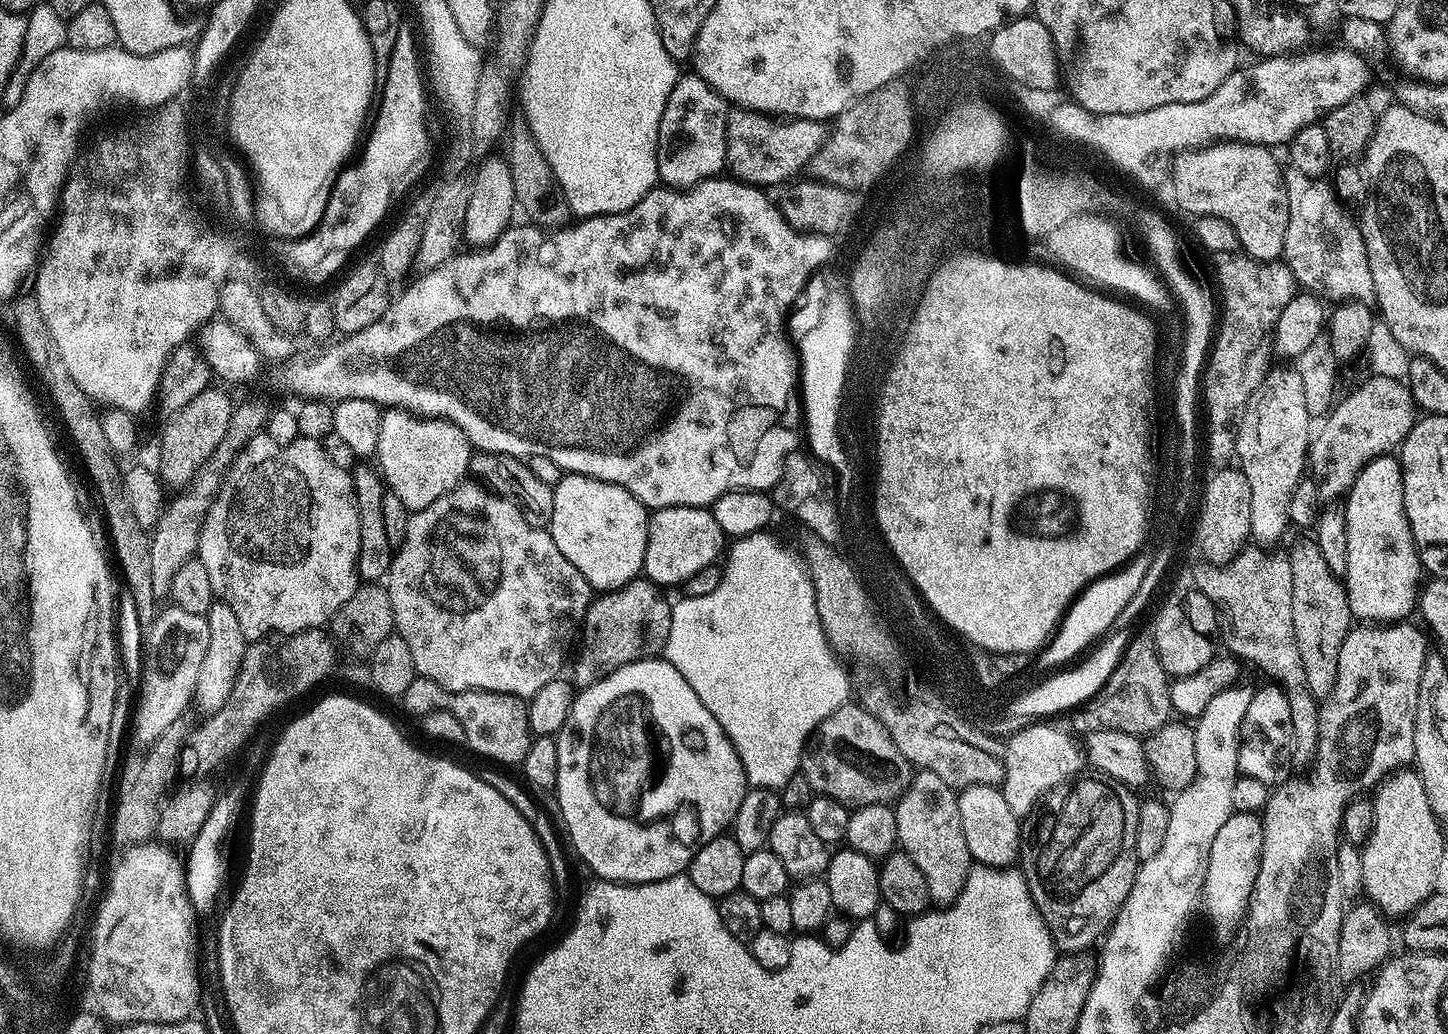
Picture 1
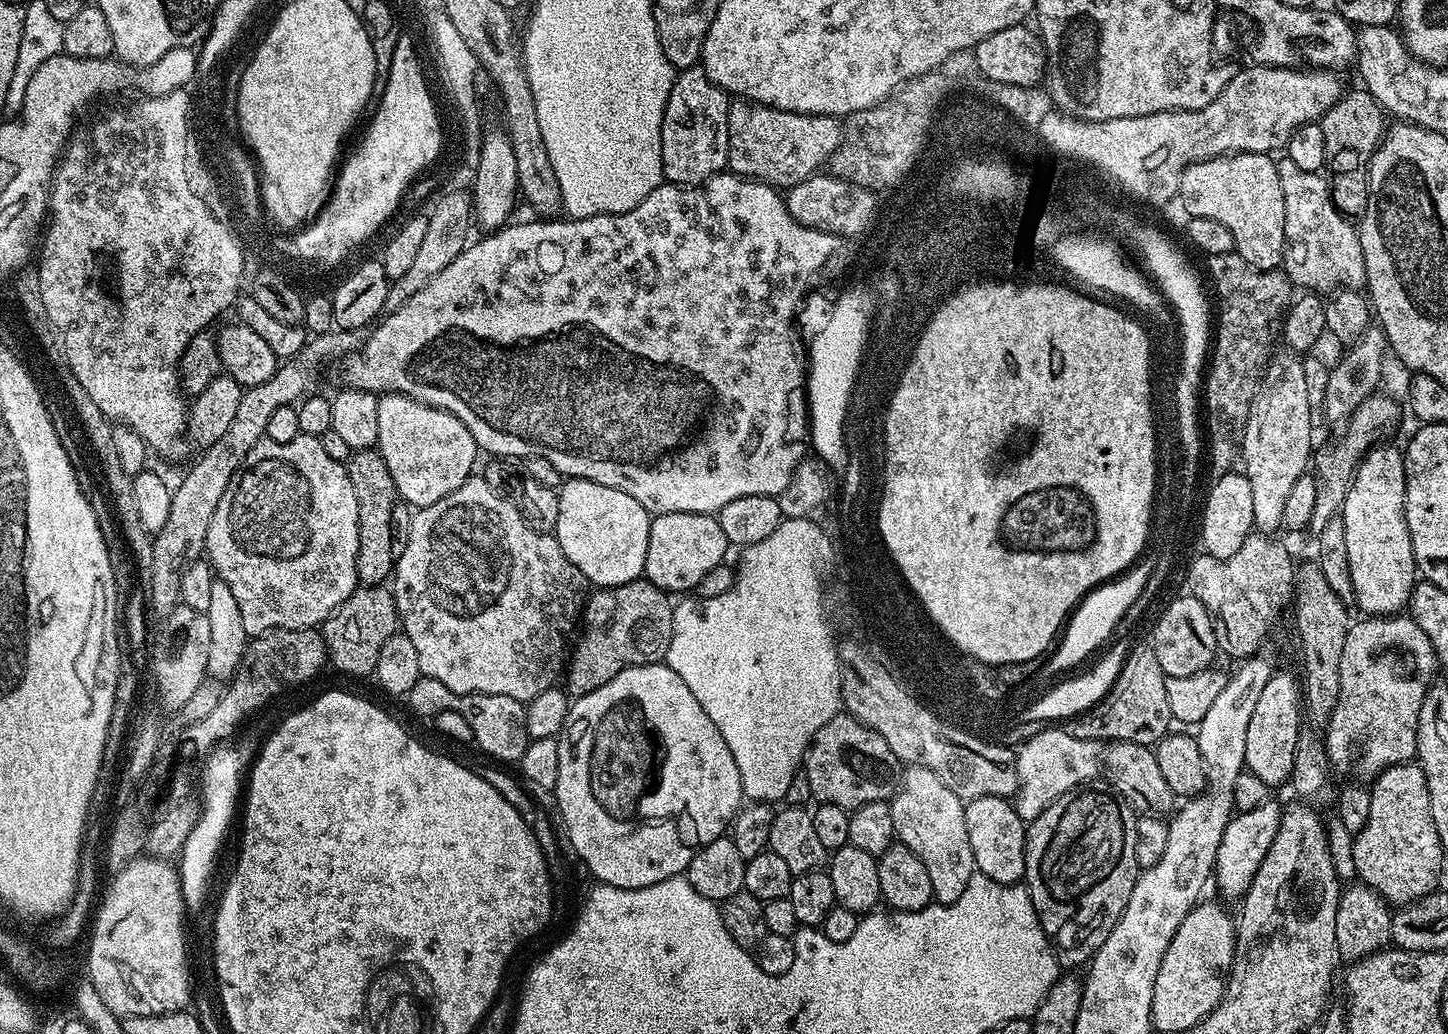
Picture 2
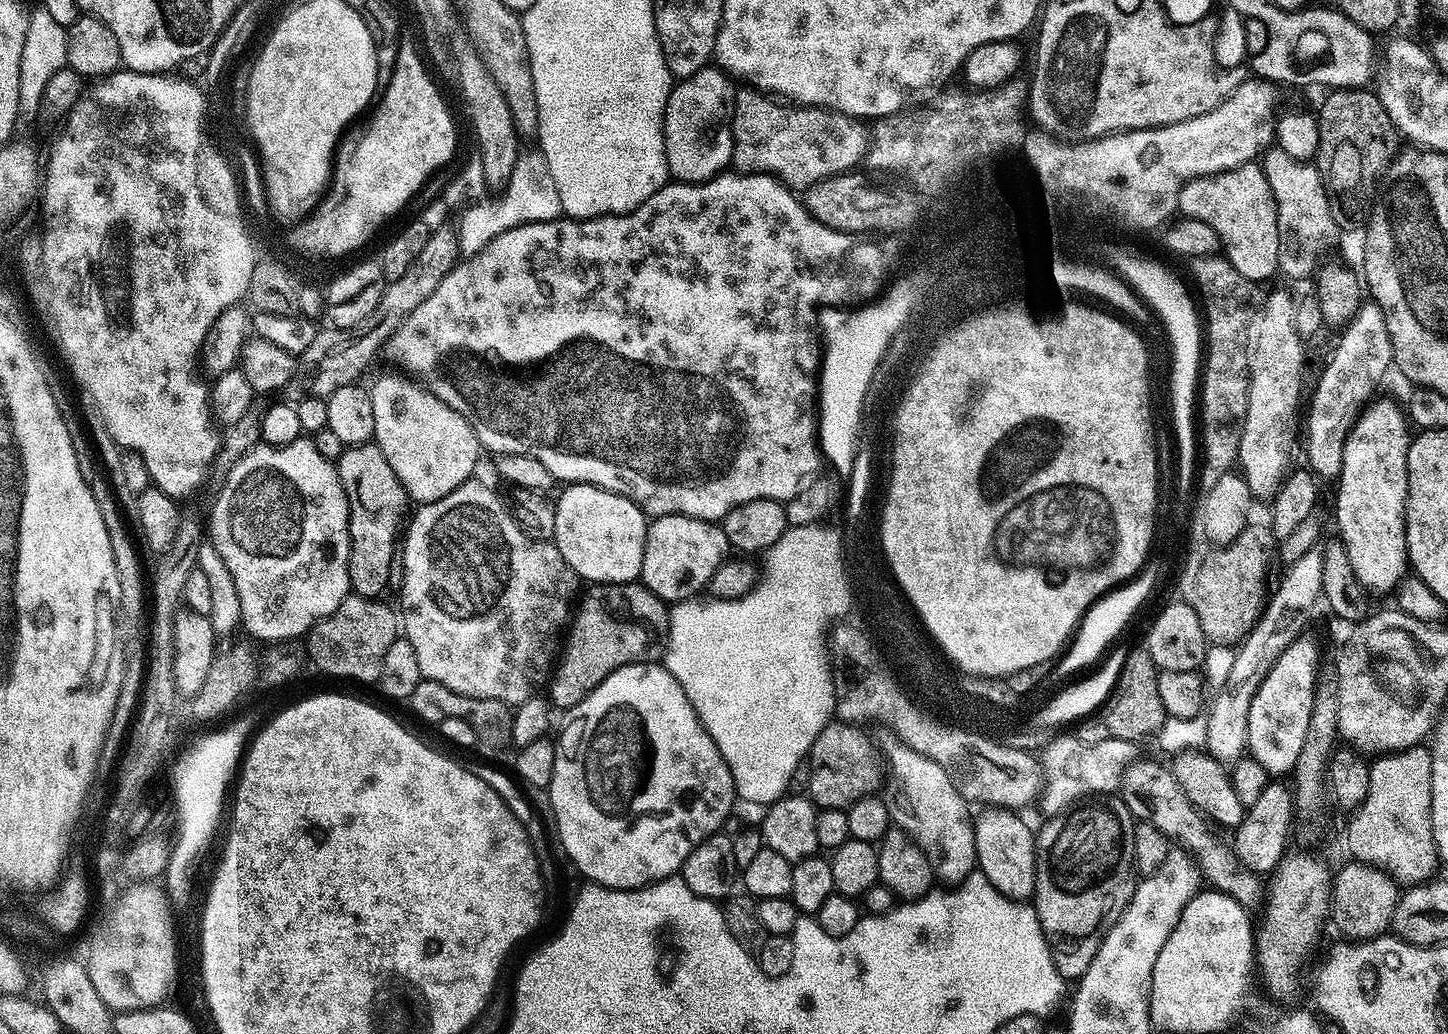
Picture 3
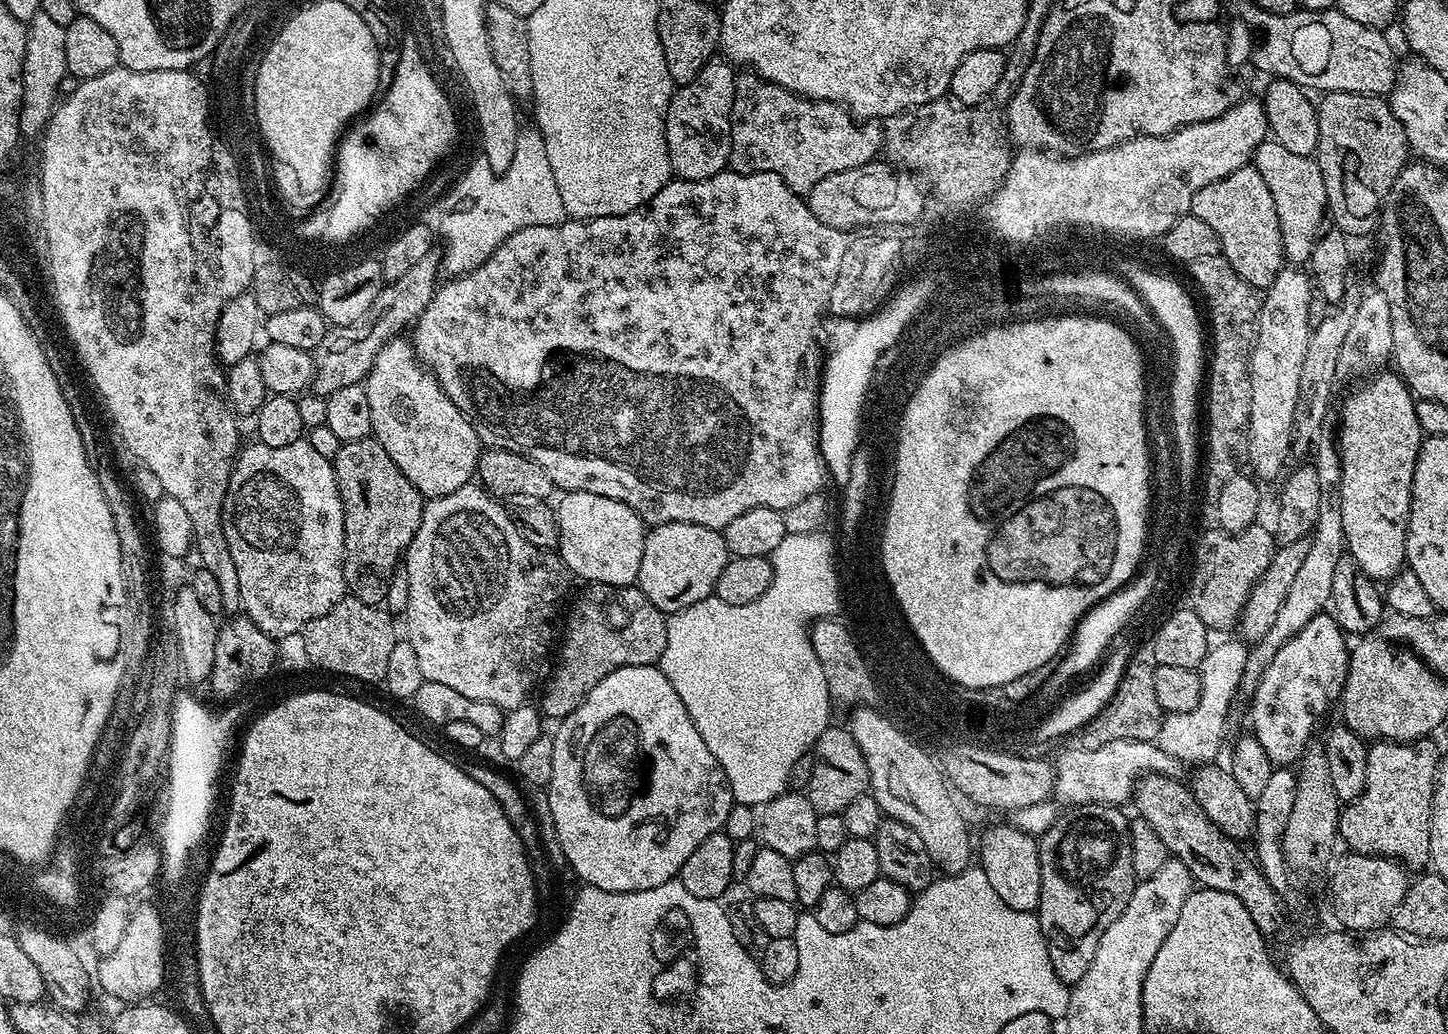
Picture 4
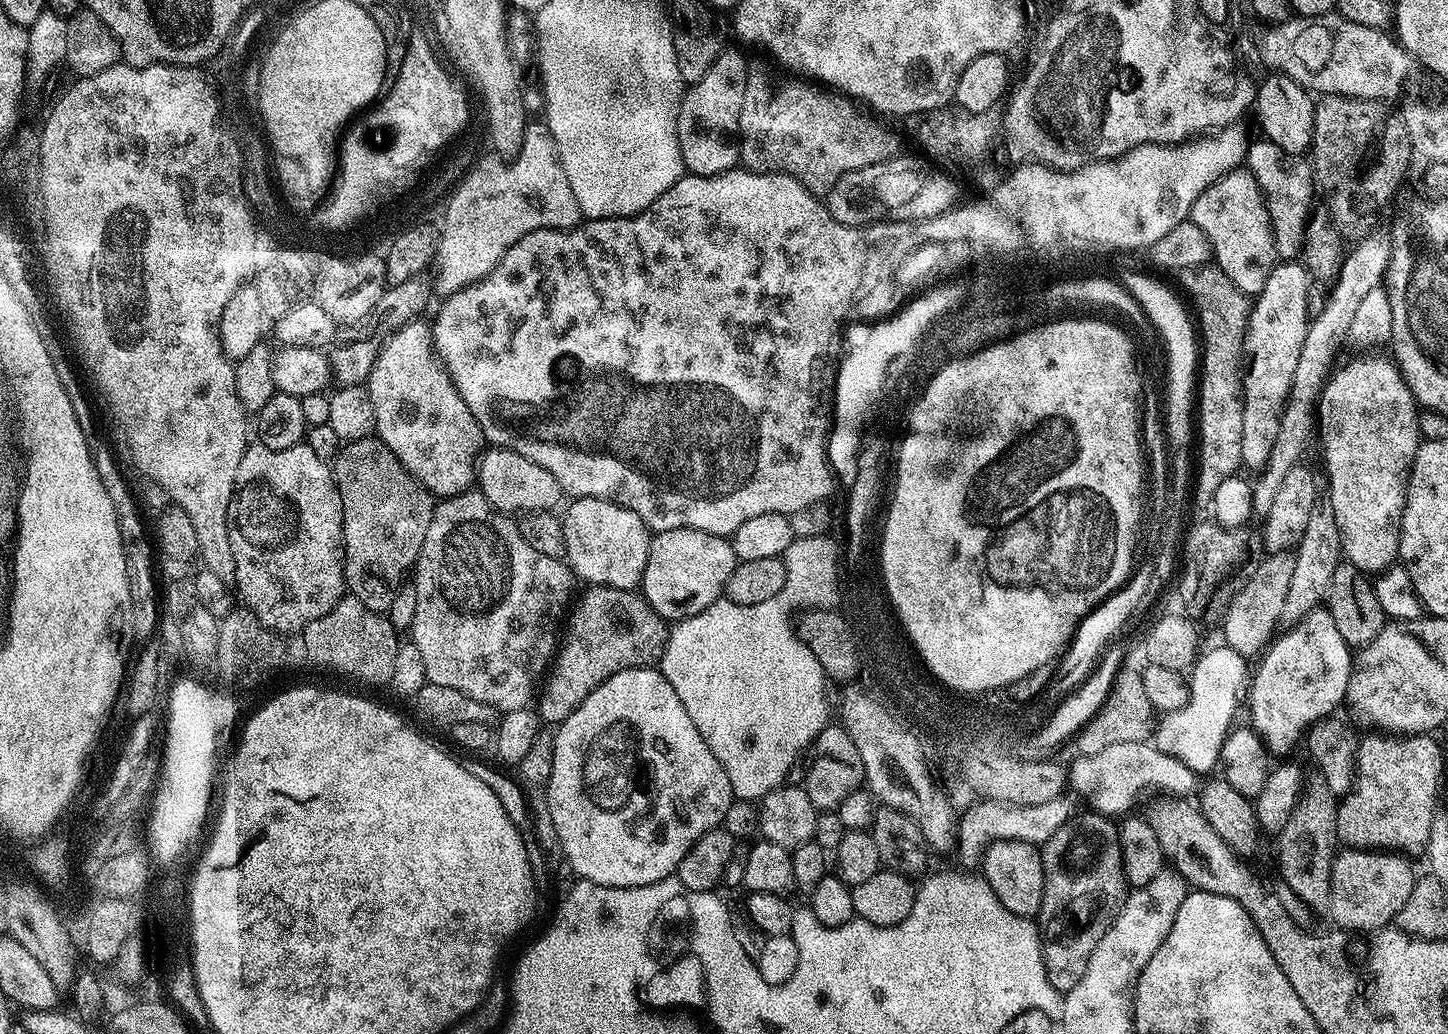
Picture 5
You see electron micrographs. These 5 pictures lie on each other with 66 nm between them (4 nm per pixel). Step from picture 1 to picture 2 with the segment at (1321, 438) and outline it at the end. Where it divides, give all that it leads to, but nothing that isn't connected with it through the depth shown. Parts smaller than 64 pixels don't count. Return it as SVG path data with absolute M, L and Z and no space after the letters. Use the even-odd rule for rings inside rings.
M1373 394L1367 397L1353 411L1345 423L1342 436L1338 437L1336 444L1324 448L1314 456L1314 514L1310 516L1307 531L1318 534L1330 522L1330 518L1341 515L1344 499L1350 490L1352 480L1356 476L1356 467L1367 452L1381 443L1384 432L1388 432L1400 420L1400 408L1397 397L1391 394ZM1320 452L1320 453L1319 453ZM1316 468L1316 472L1315 472Z

